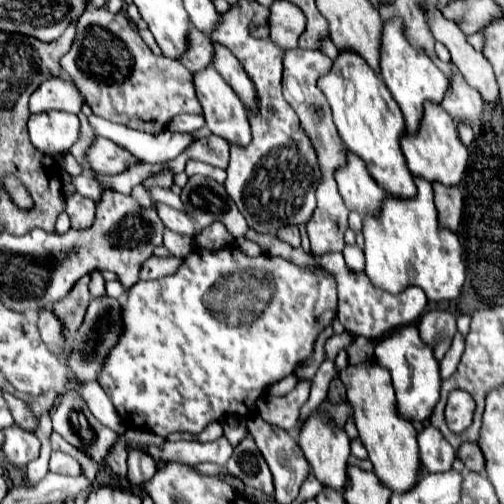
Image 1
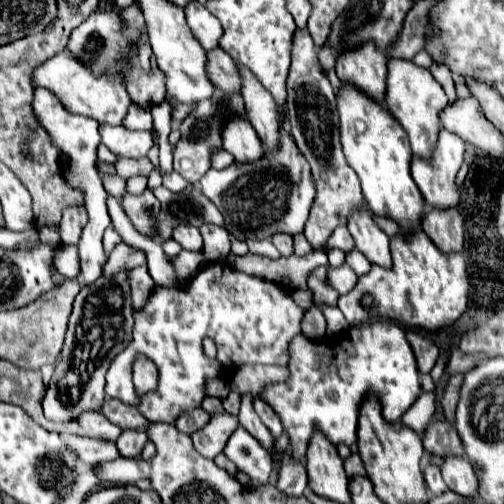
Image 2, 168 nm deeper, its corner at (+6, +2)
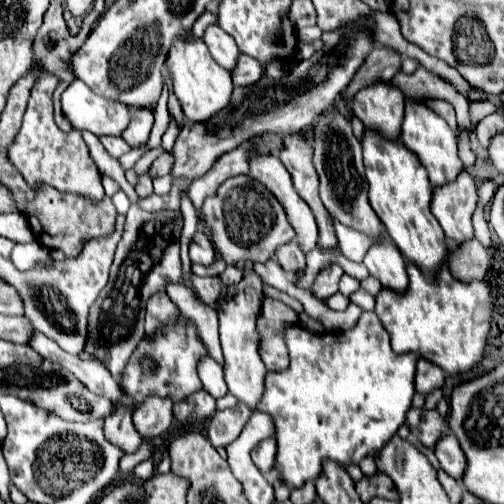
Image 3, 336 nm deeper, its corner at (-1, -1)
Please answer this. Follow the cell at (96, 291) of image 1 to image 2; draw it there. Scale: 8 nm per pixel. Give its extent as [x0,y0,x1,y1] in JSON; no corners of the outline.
[53,245,79,279]

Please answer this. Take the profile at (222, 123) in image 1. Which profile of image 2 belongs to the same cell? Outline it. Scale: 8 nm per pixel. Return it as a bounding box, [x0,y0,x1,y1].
[221,117,265,163]

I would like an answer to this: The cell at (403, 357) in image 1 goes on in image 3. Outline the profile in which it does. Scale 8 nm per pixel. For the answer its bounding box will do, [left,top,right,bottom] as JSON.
[258,312,418,488]

